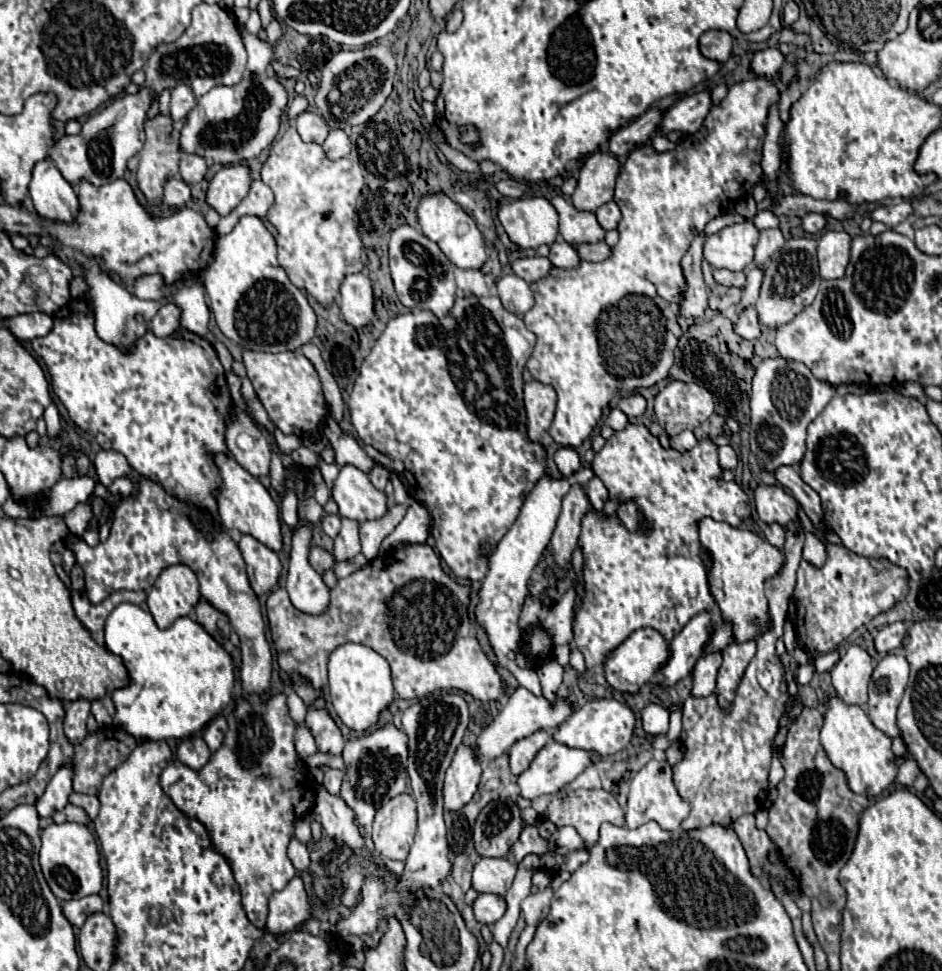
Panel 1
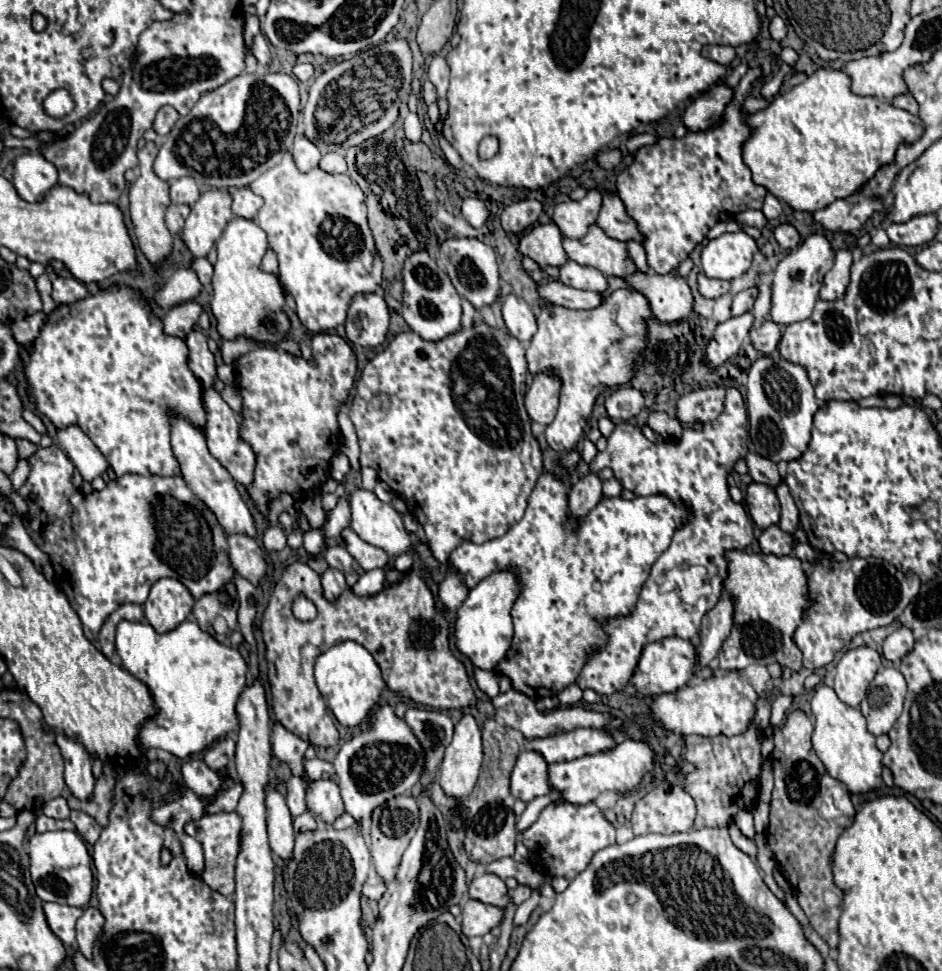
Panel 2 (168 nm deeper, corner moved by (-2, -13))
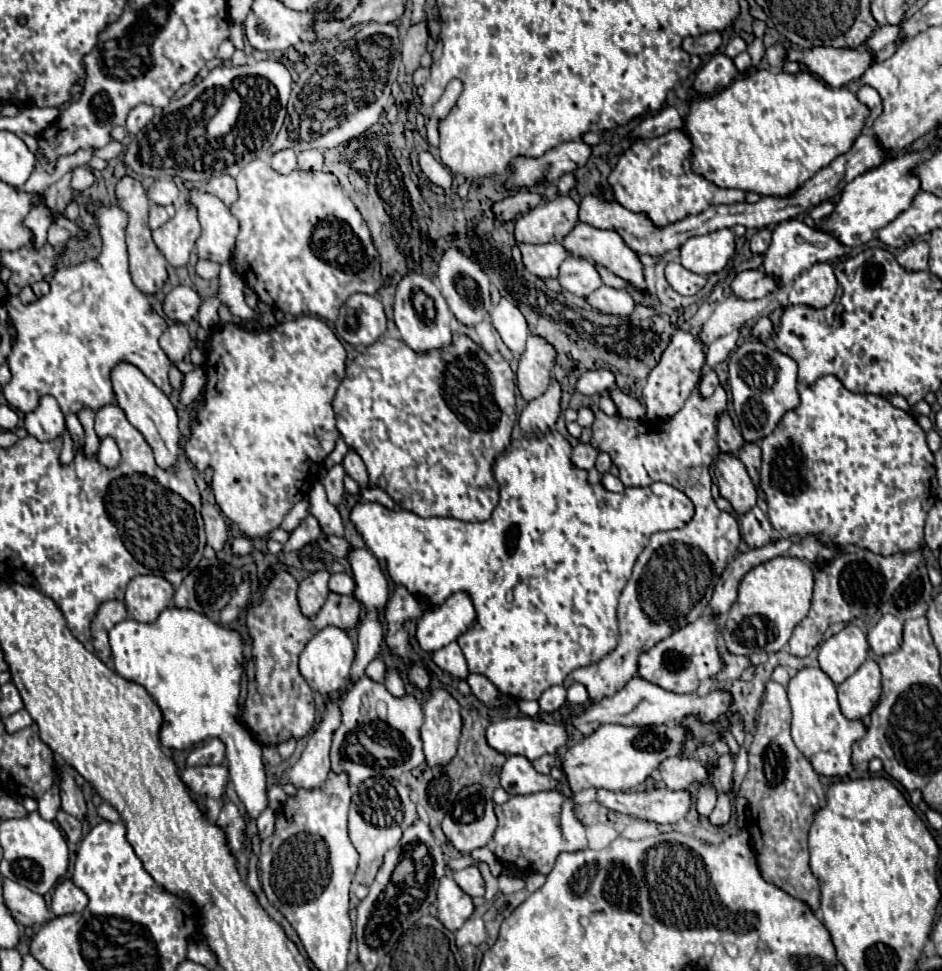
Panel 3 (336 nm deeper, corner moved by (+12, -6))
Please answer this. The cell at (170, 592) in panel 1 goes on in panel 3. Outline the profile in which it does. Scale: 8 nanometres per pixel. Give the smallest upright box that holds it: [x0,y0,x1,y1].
[126,575,174,623]

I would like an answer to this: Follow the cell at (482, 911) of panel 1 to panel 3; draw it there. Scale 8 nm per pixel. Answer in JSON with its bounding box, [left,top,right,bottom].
[436,875,474,931]

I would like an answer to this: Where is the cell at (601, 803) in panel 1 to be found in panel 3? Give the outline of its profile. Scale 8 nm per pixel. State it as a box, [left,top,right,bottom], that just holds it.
[494,791,586,875]

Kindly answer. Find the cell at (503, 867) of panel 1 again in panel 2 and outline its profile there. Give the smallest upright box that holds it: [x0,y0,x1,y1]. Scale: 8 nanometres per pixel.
[470,874,508,908]

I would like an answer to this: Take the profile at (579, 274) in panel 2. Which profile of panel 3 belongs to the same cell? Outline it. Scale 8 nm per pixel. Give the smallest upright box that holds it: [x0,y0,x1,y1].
[560,255,602,299]

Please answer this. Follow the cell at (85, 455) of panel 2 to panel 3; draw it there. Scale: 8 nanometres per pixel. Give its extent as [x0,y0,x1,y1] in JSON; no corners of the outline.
[24,395,66,441]

